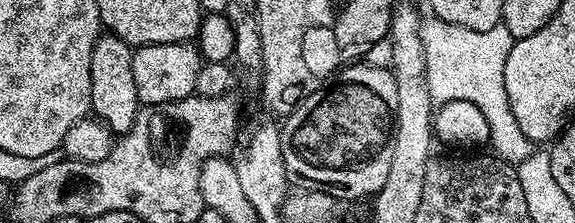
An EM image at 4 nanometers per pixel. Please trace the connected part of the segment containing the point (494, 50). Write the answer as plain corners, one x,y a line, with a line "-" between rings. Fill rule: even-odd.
428,17
421,22
420,37
426,59
426,85
432,100
437,104
470,101
470,105
478,105
478,109
482,109
482,117
486,117
491,150
505,163
519,165
526,161
532,155
534,145
514,123
514,113
506,97
506,57
510,57
514,42
510,29
501,25
475,31
-
496,123
506,123
508,127
499,127

